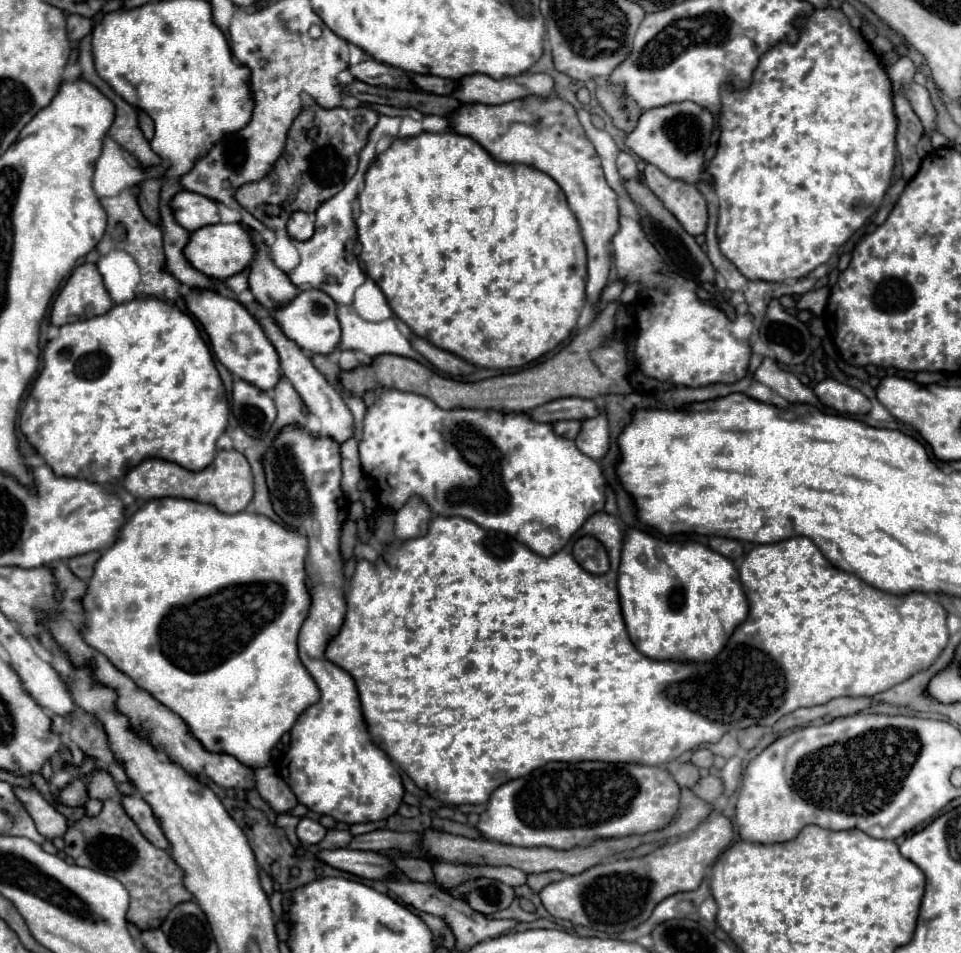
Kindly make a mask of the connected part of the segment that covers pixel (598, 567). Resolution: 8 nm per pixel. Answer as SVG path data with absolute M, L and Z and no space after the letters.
M579 538L573 546L573 558L591 574L605 574L609 570L609 558L603 544L595 538Z

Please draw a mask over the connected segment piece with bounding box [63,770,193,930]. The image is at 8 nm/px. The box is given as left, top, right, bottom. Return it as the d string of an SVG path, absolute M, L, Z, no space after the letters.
M95 770L89 786L89 796L103 800L103 810L95 818L81 818L75 822L65 840L65 854L69 854L77 866L85 866L107 876L117 878L131 896L131 906L127 920L139 930L159 928L169 910L181 902L193 900L191 892L183 886L183 870L169 856L169 852L155 848L135 826L129 814L123 810L123 794L117 788L117 782L103 770Z

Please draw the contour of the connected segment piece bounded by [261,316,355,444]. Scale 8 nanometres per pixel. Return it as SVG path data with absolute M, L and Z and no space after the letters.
M271 316L263 318L261 324L263 324L263 328L265 328L267 338L271 340L271 344L275 346L275 350L277 350L277 354L279 354L283 376L285 376L285 378L293 384L293 388L299 392L299 396L303 398L303 402L305 402L309 414L315 414L315 416L319 418L319 422L321 422L321 434L323 434L323 436L329 436L329 438L333 438L333 440L337 440L339 444L345 442L345 440L349 440L349 438L353 436L355 424L353 424L353 414L351 414L351 410L347 408L347 404L345 404L343 398L341 398L341 392L325 380L325 376L313 366L311 358L309 358L307 354L303 354L303 350L301 350L293 340L285 338L285 334L279 330L279 326L273 322Z

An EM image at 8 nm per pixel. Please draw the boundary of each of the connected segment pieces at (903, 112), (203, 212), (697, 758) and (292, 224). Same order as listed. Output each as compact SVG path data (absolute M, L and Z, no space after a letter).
M895 94L893 104L895 104L895 116L899 120L897 150L903 164L903 178L911 180L921 166L921 158L917 156L917 144L923 136L923 126L917 114L913 112L909 100L905 98L905 94Z
M179 190L175 198L169 202L175 220L189 232L217 224L219 222L219 212L217 212L217 202L211 198L205 198L201 194L193 194L189 190Z
M705 748L693 750L691 764L695 764L697 768L711 768L713 766L713 754L709 750L705 750Z
M295 212L287 222L287 232L295 240L309 240L313 236L313 220L305 212Z

